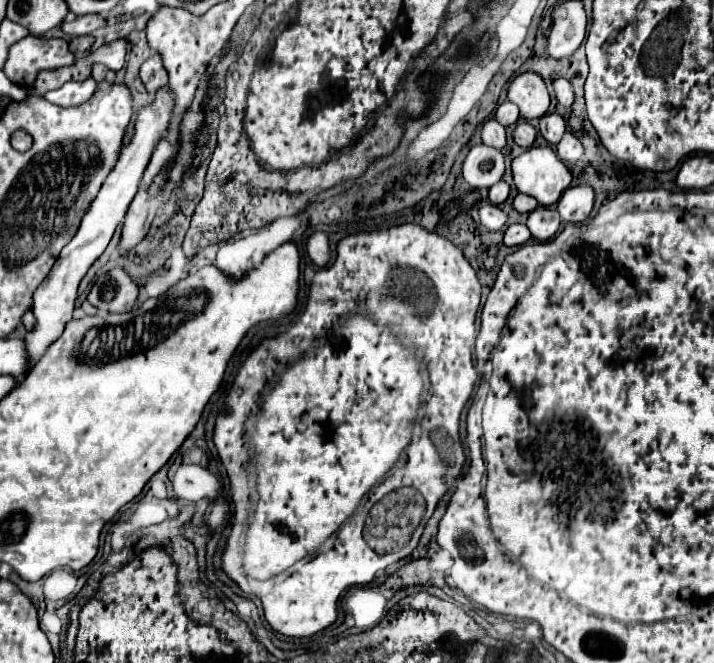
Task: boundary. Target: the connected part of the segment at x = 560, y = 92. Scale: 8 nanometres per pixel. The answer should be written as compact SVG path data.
M566 78L554 80L554 92L556 92L556 100L562 106L566 106L566 108L572 106L572 102L574 102L574 90L572 90L572 84Z

